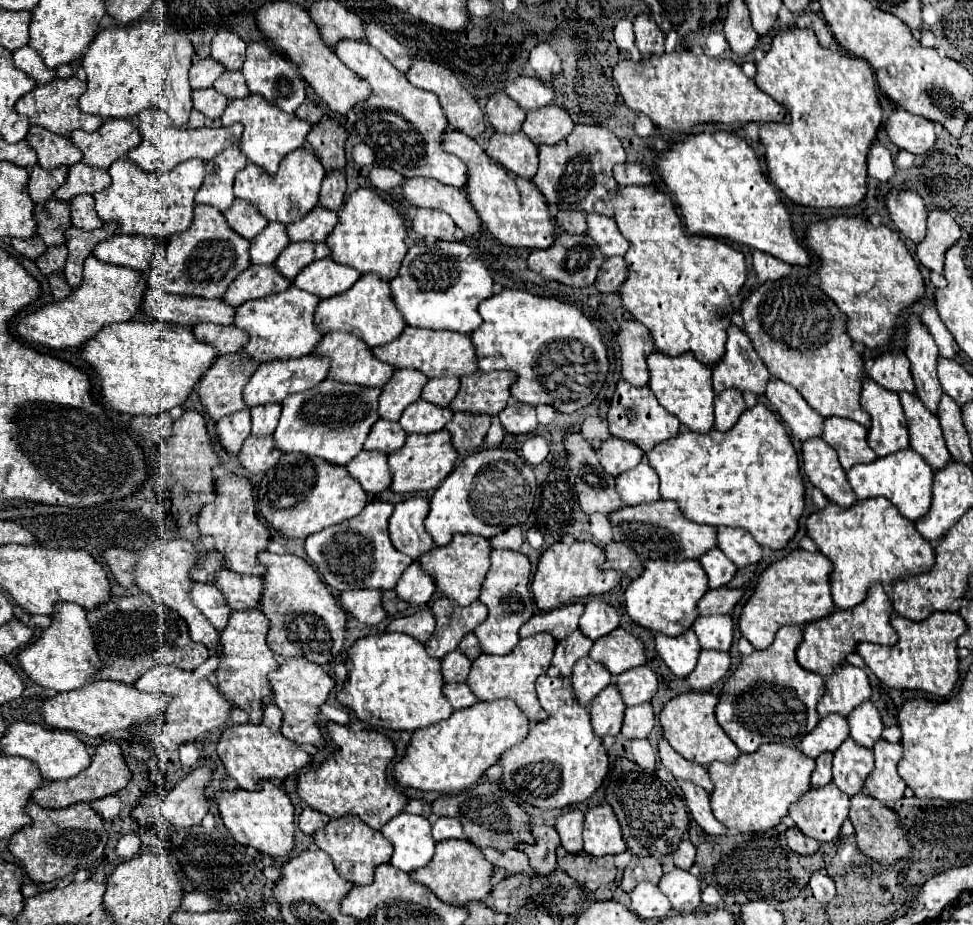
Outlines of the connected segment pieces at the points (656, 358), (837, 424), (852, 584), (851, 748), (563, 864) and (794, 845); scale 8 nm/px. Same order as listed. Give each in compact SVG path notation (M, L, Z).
M655 351L649 355L647 363L651 373L649 389L655 393L657 401L691 431L709 433L713 429L713 399L715 399L715 391L711 385L711 367L701 365L691 353L669 357Z
M825 419L823 441L839 453L839 461L845 471L857 463L873 463L877 459L873 449L867 445L867 429L851 419Z
M883 497L857 501L857 505L849 509L829 503L823 511L817 511L807 519L807 531L819 545L821 553L835 565L831 593L835 607L839 609L853 609L863 603L873 583L895 583L927 573L935 565L935 551L931 543L917 533L913 521L901 517L895 505Z
M853 739L845 741L841 749L837 749L833 759L833 783L847 793L849 797L857 795L865 787L865 779L875 769L873 753L861 749Z
M563 847L557 849L557 861L559 867L569 873L571 877L575 877L577 881L581 881L583 885L587 885L589 889L597 889L605 883L611 883L615 879L615 865L611 857L601 857L601 859L593 859L587 855L577 855L567 853Z
M787 829L787 845L791 847L791 851L799 853L799 855L811 855L819 849L819 841L813 841L811 837L805 837L799 829Z

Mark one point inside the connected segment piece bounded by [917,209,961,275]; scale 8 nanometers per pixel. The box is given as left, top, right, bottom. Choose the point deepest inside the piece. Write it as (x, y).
(944, 232)

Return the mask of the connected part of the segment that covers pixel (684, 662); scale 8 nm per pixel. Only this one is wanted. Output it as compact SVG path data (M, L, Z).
M687 631L681 637L665 637L655 633L655 643L661 659L677 677L687 677L695 669L701 645L693 631Z

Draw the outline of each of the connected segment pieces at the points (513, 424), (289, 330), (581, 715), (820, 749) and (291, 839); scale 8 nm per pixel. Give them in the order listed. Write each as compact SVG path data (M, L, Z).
M511 399L509 405L497 417L501 425L513 435L527 435L527 433L533 433L537 427L535 407L519 403L515 399Z
M295 285L289 289L269 295L257 301L247 301L241 307L237 307L235 327L241 327L251 335L249 347L245 347L251 357L259 363L275 361L275 359L291 359L291 357L305 357L315 351L315 347L321 343L323 333L315 325L315 309L319 305L321 297L301 291Z
M541 675L537 695L549 717L535 723L529 737L501 757L505 789L521 803L543 809L563 809L589 799L609 773L609 753L591 727L591 713L575 699L571 679Z
M833 713L833 717L823 717L821 725L809 733L809 737L805 737L805 741L801 741L799 749L807 755L807 757L819 757L821 753L829 751L833 753L845 739L849 737L849 723L845 717L837 717Z
M271 781L263 783L261 791L223 791L217 795L219 811L225 827L233 833L235 841L249 845L271 857L287 857L295 845L295 807L285 791Z

